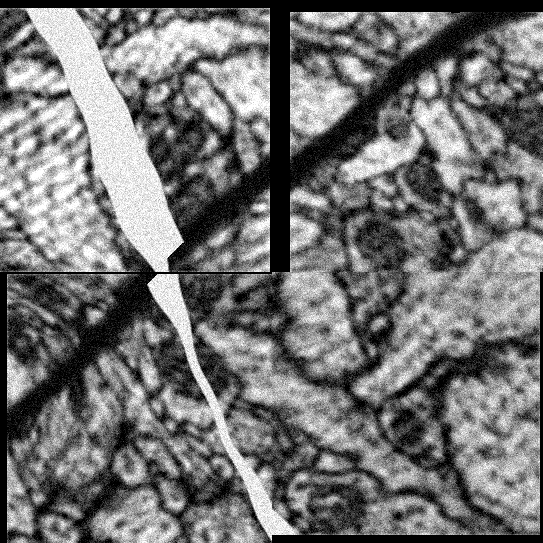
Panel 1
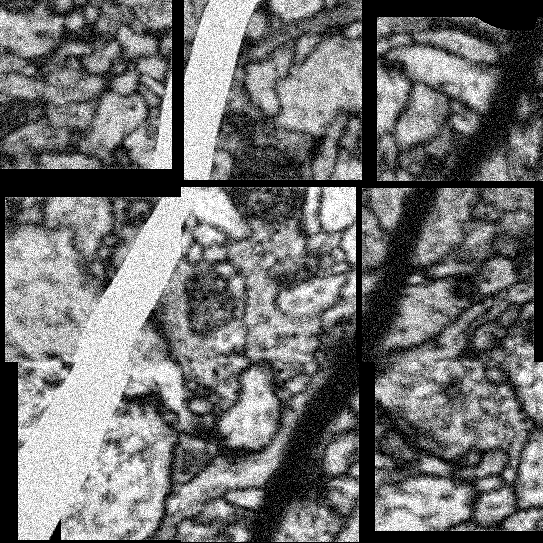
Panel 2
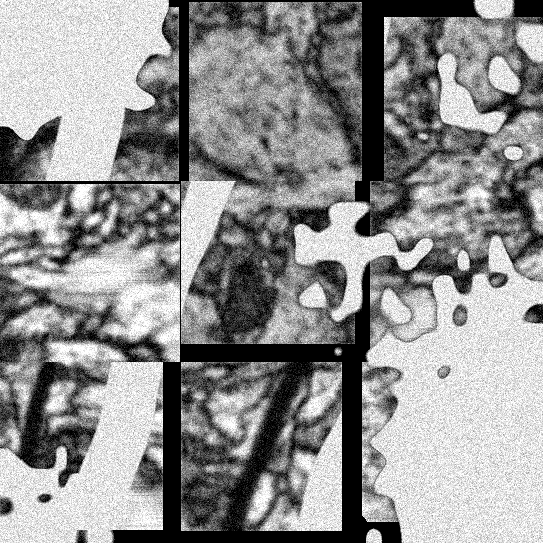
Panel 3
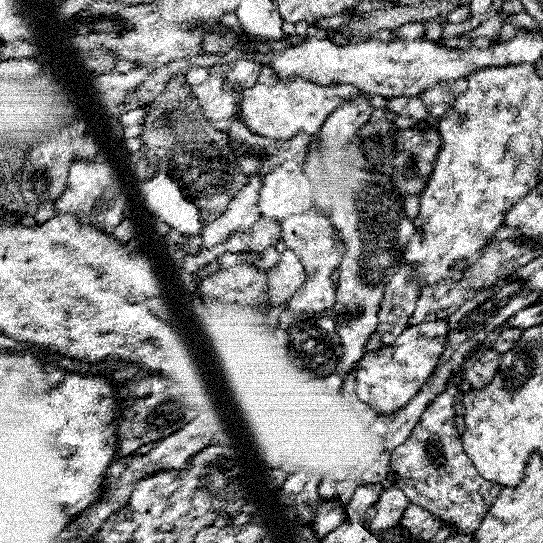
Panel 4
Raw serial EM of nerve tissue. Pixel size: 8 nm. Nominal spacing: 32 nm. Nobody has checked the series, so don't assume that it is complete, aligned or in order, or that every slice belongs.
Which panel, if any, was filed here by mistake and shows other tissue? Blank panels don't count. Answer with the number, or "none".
none

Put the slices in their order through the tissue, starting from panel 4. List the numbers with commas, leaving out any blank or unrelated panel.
4, 1, 2, 3

